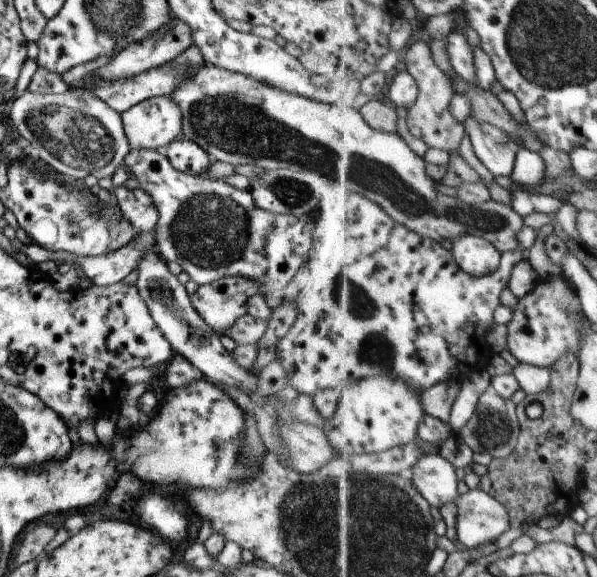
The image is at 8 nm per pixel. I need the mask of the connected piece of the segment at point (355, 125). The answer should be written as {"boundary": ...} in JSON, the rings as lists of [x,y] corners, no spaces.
{"boundary":[[[202,65],[201,69],[192,69],[185,83],[180,83],[168,97],[183,113],[183,137],[200,145],[212,162],[221,161],[235,166],[252,164],[252,167],[261,167],[264,171],[299,165],[321,175],[331,194],[339,183],[336,176],[340,173],[341,178],[350,185],[348,192],[360,195],[365,193],[368,199],[382,204],[394,221],[428,239],[454,242],[456,237],[462,238],[463,235],[479,235],[496,244],[504,254],[518,251],[522,246],[519,235],[526,226],[526,221],[515,206],[492,200],[482,205],[459,207],[456,197],[438,191],[438,181],[426,172],[428,161],[424,156],[418,155],[399,134],[374,129],[362,115],[356,97],[323,104],[298,93],[270,87],[268,83],[260,83],[250,75],[220,69],[216,65]]]}

